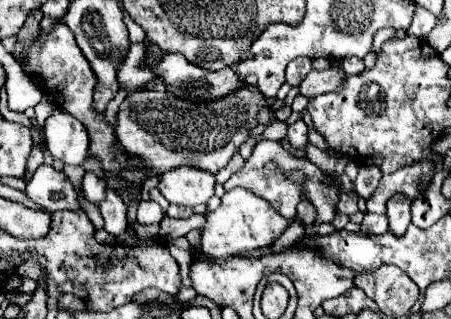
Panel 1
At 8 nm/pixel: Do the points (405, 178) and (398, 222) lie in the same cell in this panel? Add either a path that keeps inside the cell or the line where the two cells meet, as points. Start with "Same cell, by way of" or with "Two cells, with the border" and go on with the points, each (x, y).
Two cells, with the border (386, 214), (386, 203), (391, 199), (391, 196), (401, 193), (405, 196), (409, 196), (409, 198), (411, 198), (412, 201)

